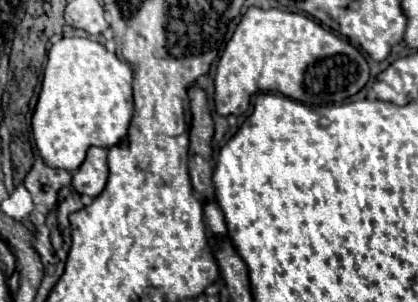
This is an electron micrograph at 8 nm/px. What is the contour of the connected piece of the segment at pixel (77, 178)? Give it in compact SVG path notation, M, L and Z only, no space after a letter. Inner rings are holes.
M90 148L84 164L72 176L72 186L78 194L86 196L100 196L106 180L108 180L108 164L106 164L108 150L106 148Z

